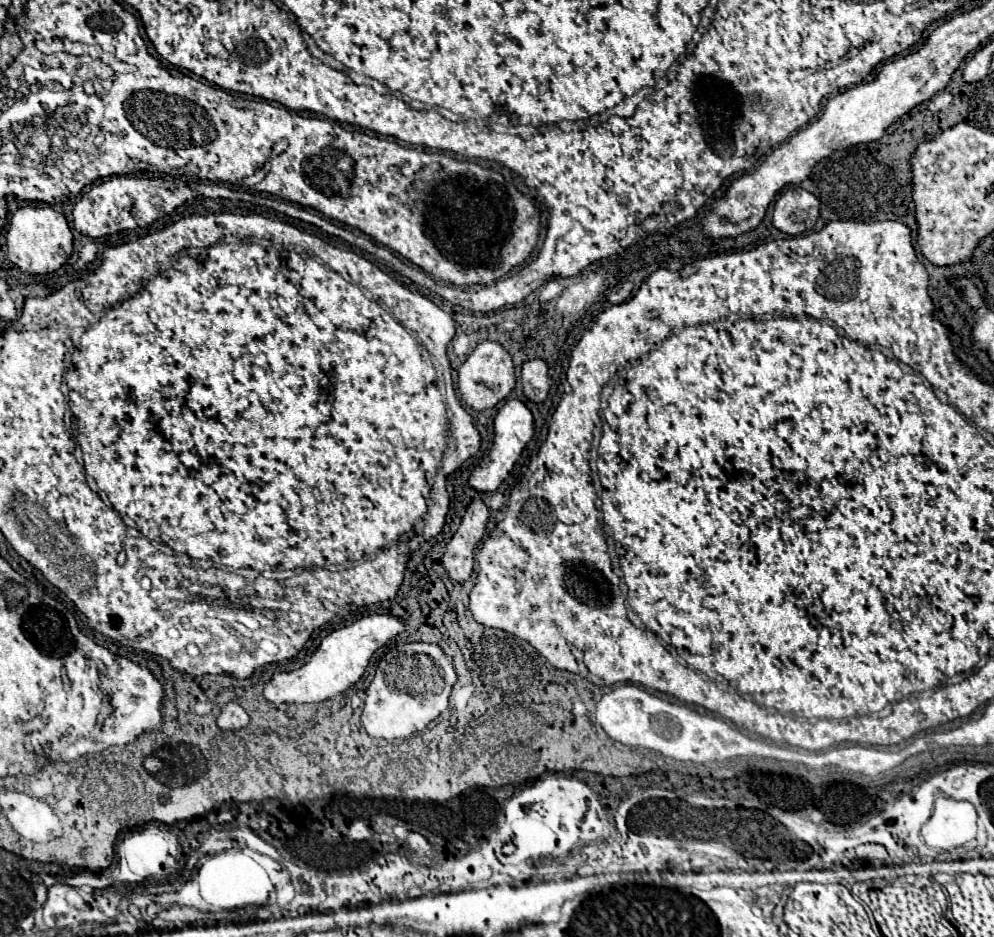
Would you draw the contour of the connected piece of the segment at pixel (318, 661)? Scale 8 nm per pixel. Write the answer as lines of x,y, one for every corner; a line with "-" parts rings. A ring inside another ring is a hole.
386,613
386,615
366,615
358,621
340,627
326,635
320,643
320,647
314,651
310,661
290,673
276,673
266,685
264,685
264,697
270,703
316,703
332,699
334,695
346,691
352,687
364,673
370,657
376,649
380,649
386,641
394,639
396,635
406,631
404,617

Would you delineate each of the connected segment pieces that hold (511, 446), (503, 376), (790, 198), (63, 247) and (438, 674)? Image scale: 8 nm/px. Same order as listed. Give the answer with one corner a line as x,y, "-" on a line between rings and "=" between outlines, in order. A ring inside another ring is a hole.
510,399
494,417
494,443
492,443
492,449
490,453
486,455
486,461
480,461
470,479
468,479
468,485
478,491
478,493
492,493
500,487
500,483
508,477
510,469
514,467
514,463
518,461
522,449
526,447
526,443
534,437
534,417
530,413
530,409
518,401
518,399
=
494,341
480,343
458,369
458,391
460,391
460,397
462,397
462,401
468,407
478,409
478,411
496,407
498,401
508,397
508,393
514,389
514,385
516,385
516,379
514,379
512,359
504,351
504,347
500,343
494,343
=
792,187
778,197
772,223
786,235
802,235
814,227
818,213
818,199
802,187
=
28,205
28,207
20,207
12,215
6,243
8,243
8,255
6,257
22,273
46,275
46,273
60,269
68,261
68,257
72,253
72,231
66,223
66,217
58,211
54,211
52,207
=
406,643
398,649
392,649
380,659
376,675
366,691
362,725
368,735
376,739
390,741
410,737
412,733
422,731
448,707
448,697
454,683
456,671
438,645

